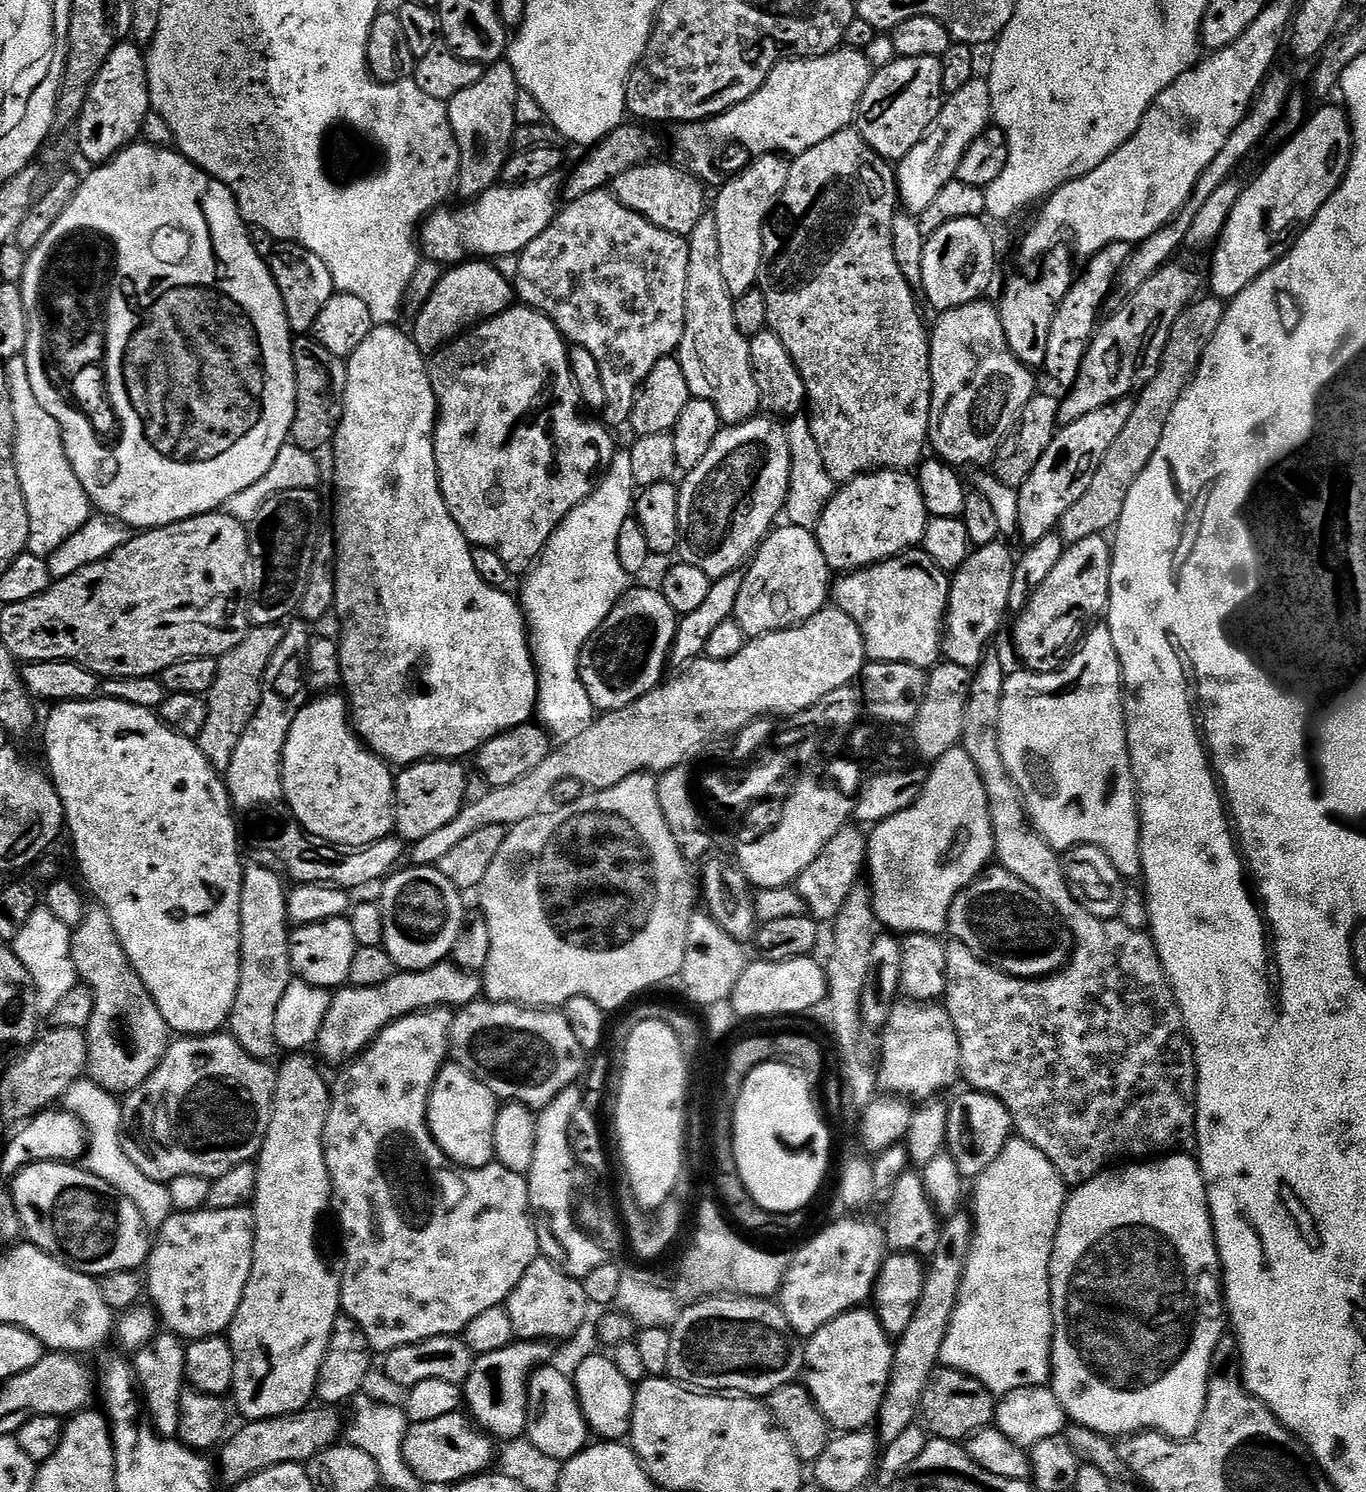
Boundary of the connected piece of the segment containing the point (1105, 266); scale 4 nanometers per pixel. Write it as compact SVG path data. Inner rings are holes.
M1117 240L1110 242L1110 246L1102 246L1098 254L1087 257L1085 264L1088 265L1081 272L1079 269L1066 298L1062 298L1062 306L1058 306L1054 322L1050 322L1050 338L1046 341L1046 360L1042 369L1043 375L1048 375L1060 390L1075 386L1088 347L1092 344L1092 337L1096 335L1096 329L1101 323L1100 311L1105 311L1108 295L1133 251L1133 245Z

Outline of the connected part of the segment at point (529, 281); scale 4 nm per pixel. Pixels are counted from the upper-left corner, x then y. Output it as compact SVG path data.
M605 190L586 194L577 200L567 201L557 211L551 226L542 230L542 234L538 234L538 238L534 238L534 242L530 242L530 246L526 246L526 250L521 252L519 257L520 265L514 281L514 292L519 303L550 318L550 322L558 326L558 330L564 335L569 345L577 344L590 350L590 354L598 361L598 374L602 374L602 387L606 389L606 406L602 413L603 423L612 430L617 430L616 428L622 427L623 424L625 427L631 421L636 394L644 385L644 380L650 374L650 370L654 370L658 362L669 359L679 349L682 342L686 322L686 277L690 275L690 246L687 239L678 234L670 234L670 230L662 230L654 226L649 220L642 218L642 214L622 206L610 190Z

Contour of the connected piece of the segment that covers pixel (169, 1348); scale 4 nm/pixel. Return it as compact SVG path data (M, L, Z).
M161 1331L149 1344L134 1354L134 1371L139 1395L153 1432L165 1438L175 1437L180 1421L180 1399L186 1390L186 1344L179 1336Z

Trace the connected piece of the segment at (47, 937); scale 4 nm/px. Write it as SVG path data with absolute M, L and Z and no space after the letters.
M41 906L30 916L19 941L15 941L12 946L16 957L32 976L36 992L39 994L40 1009L46 1014L52 1013L66 995L70 994L70 990L78 986L80 980L72 958L71 933L71 929L59 922L46 906Z

